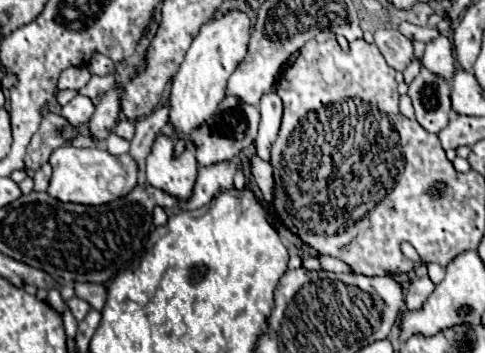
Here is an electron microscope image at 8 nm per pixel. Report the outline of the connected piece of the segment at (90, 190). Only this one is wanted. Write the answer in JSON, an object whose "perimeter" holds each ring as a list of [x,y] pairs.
{"perimeter":[[[60,147],[50,155],[52,165],[52,179],[48,193],[60,201],[82,203],[82,205],[100,205],[110,203],[118,197],[128,195],[136,187],[138,165],[136,161],[126,155],[112,155],[106,149],[78,149],[78,147]]]}

